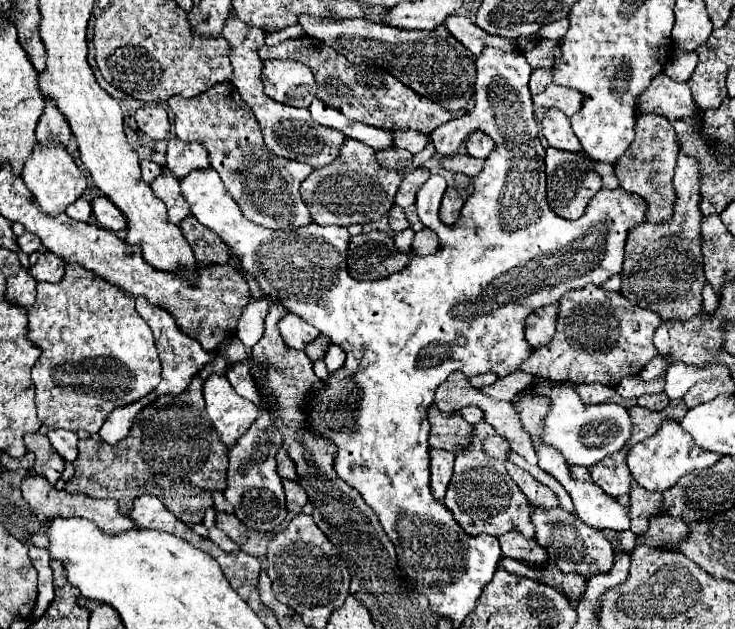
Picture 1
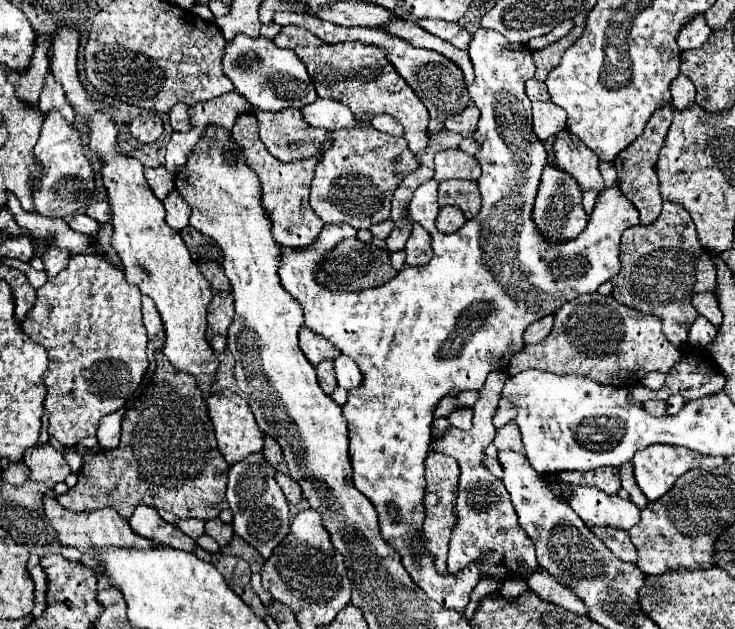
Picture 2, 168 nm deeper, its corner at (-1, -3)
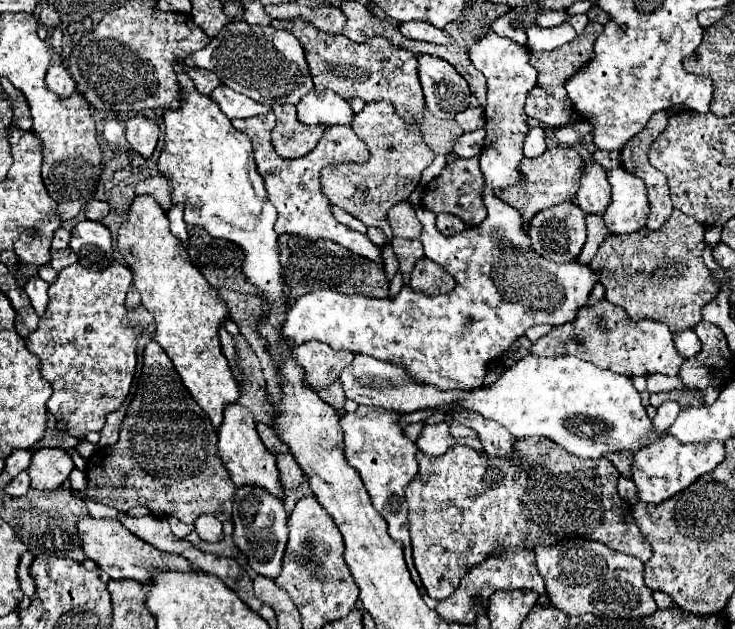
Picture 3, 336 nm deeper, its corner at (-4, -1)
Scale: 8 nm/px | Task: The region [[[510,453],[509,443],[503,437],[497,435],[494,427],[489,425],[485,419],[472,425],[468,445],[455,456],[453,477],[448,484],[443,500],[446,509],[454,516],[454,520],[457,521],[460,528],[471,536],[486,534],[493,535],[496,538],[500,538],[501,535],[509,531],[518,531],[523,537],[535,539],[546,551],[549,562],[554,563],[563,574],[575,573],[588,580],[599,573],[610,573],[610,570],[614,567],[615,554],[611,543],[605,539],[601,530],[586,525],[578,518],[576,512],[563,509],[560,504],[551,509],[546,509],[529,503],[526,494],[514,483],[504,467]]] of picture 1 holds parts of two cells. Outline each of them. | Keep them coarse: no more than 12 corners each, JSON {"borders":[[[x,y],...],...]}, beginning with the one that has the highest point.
{"borders":[[[485,419],[443,500],[466,534],[535,537],[530,503]],[[530,503],[533,539],[563,574],[610,573],[601,530]]]}

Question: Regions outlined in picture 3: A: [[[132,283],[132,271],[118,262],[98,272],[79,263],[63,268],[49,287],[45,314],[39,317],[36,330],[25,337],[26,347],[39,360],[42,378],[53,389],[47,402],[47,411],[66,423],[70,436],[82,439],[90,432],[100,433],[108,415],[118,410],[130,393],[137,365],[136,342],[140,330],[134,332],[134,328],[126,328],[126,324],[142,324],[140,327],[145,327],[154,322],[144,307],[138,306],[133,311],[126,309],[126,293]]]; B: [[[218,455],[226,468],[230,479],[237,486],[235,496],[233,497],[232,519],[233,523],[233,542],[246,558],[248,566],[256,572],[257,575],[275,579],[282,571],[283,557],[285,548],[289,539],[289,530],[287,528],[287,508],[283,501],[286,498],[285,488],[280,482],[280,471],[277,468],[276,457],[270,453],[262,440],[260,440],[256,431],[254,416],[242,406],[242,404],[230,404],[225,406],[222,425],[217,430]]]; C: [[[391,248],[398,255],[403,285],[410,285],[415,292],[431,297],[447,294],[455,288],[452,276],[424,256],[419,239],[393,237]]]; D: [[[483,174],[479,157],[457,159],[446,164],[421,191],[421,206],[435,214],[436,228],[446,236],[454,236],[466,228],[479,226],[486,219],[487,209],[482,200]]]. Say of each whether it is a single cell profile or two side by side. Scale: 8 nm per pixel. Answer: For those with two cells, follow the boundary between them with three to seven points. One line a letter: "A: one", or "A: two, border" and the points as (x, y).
A: one
B: two, border (237, 487), (260, 487), (278, 499), (283, 500)
C: two, border (424, 257), (415, 264), (410, 272), (409, 284)
D: two, border (435, 215), (441, 212), (453, 214), (467, 227)

